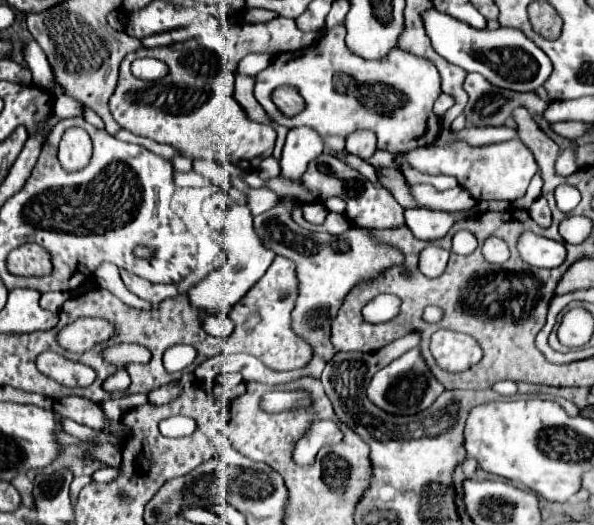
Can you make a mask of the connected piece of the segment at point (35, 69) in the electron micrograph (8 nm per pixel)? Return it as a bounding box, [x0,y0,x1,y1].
[23,40,63,96]

